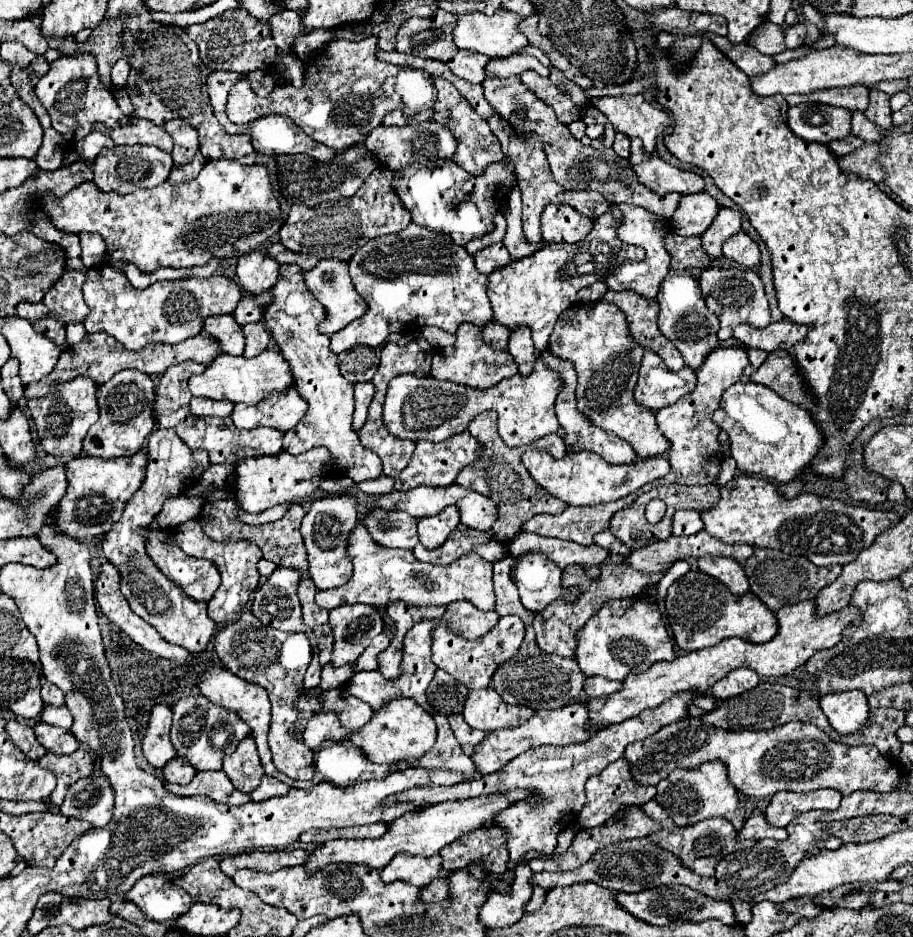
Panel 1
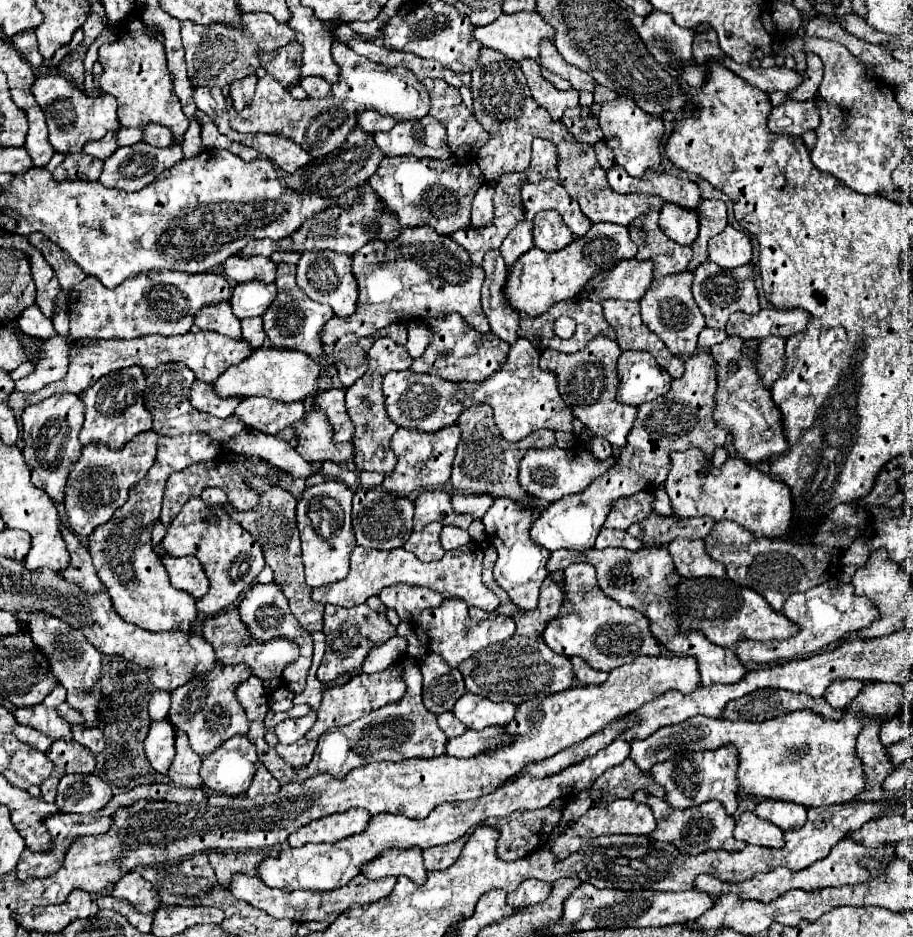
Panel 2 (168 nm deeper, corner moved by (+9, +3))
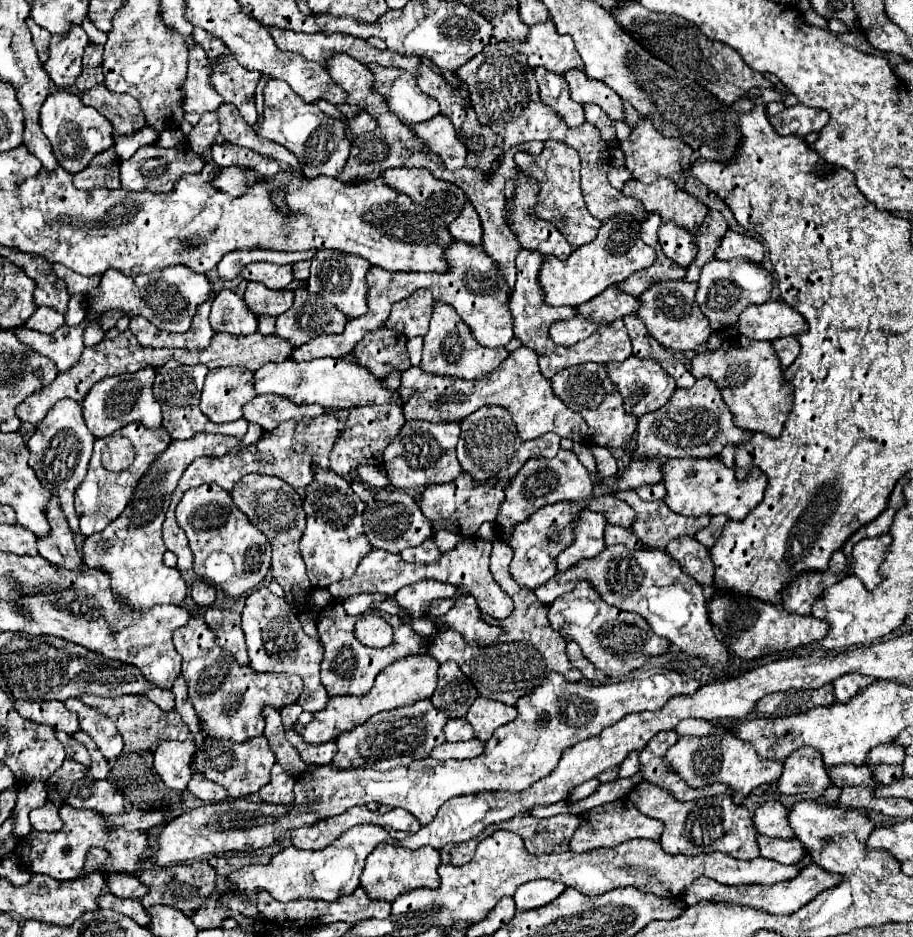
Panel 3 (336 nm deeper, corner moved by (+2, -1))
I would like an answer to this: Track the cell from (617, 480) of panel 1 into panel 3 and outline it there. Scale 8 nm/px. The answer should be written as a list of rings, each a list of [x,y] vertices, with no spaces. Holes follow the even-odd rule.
[[[561,450],[555,458],[531,458],[523,464],[523,468],[517,472],[517,476],[511,480],[511,484],[505,488],[505,500],[501,504],[501,510],[497,514],[497,528],[501,538],[507,542],[509,532],[515,524],[523,522],[529,514],[539,510],[541,506],[555,504],[561,500],[577,502],[577,500],[589,500],[593,496],[593,478],[591,472],[579,462],[579,458],[573,452]]]

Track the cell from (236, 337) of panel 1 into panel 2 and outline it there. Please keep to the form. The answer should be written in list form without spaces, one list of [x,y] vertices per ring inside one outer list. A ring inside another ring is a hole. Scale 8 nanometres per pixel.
[[[216,302],[216,304],[204,304],[200,312],[194,316],[194,326],[200,330],[212,330],[230,338],[240,338],[240,320],[232,314],[230,302]]]

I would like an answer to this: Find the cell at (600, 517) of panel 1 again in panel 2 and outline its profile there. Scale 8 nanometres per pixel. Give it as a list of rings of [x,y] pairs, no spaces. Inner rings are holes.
[[[700,352],[690,356],[684,366],[684,374],[672,380],[672,390],[668,394],[638,408],[638,416],[628,434],[628,442],[622,448],[616,464],[604,476],[598,476],[584,492],[556,500],[540,514],[530,530],[534,542],[544,546],[548,552],[556,552],[560,548],[584,552],[594,548],[594,540],[610,512],[612,500],[618,500],[618,496],[632,496],[640,490],[662,484],[672,466],[668,456],[672,450],[700,448],[712,456],[712,452],[726,442],[728,430],[720,428],[712,418],[716,408],[714,394],[718,388],[716,364],[712,356],[708,352]]]

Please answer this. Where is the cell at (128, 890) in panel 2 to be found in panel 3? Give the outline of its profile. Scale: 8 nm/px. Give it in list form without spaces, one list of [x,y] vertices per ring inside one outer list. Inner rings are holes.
[[[127,874],[107,876],[107,884],[109,884],[109,892],[113,892],[119,898],[141,900],[149,892],[149,888],[145,884],[141,884],[137,876],[127,876]]]

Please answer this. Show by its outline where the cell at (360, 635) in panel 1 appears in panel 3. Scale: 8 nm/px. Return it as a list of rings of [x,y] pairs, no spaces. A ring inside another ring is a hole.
[[[331,602],[321,610],[321,616],[317,620],[317,630],[319,630],[319,640],[325,648],[325,658],[321,662],[321,682],[327,688],[329,696],[337,694],[353,694],[353,696],[363,696],[371,690],[377,674],[393,664],[395,660],[401,660],[411,654],[427,654],[429,642],[419,638],[411,626],[403,624],[399,616],[391,616],[387,612],[381,612],[381,618],[387,618],[387,622],[393,626],[393,642],[387,648],[367,648],[355,638],[355,622],[359,616],[349,616],[343,606],[337,602]]]

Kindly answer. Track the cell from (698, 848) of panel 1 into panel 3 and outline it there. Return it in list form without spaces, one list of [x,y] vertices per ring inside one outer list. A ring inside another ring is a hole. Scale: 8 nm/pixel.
[[[643,780],[629,792],[629,800],[645,816],[663,820],[665,830],[659,842],[667,854],[697,856],[709,852],[723,852],[727,856],[741,858],[741,860],[753,860],[759,856],[757,830],[753,826],[749,812],[743,806],[735,806],[733,800],[727,800],[725,794],[701,798],[693,802],[679,802],[667,790]]]

